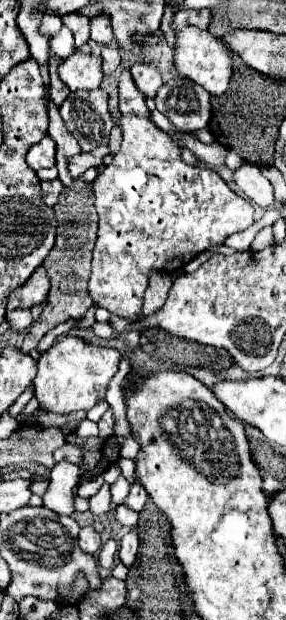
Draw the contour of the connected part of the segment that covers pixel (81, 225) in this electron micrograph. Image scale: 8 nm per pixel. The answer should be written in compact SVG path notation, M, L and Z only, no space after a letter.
M73 179L71 185L63 187L61 199L55 203L53 211L57 217L57 235L55 235L55 245L45 257L43 265L51 277L51 291L47 297L47 305L41 313L41 317L29 327L29 333L25 335L25 341L21 345L21 351L29 353L39 345L43 335L57 327L63 321L69 319L81 319L85 311L93 305L87 293L87 281L91 275L91 251L95 245L95 235L97 235L97 213L93 205L93 189L87 181L83 179Z

